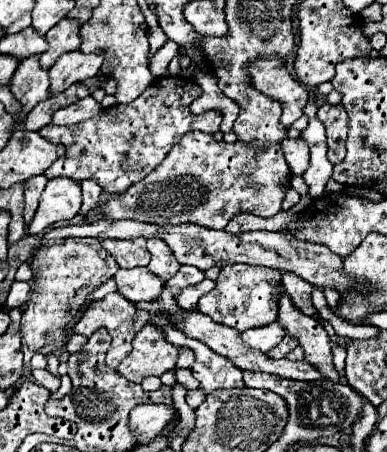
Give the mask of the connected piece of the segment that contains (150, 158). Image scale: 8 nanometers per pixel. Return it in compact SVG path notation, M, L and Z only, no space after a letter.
M161 77L129 105L113 105L87 121L67 127L45 125L39 133L45 135L47 141L65 145L67 149L65 155L45 171L47 179L69 177L77 183L91 179L107 193L127 191L133 183L149 175L187 131L219 131L221 115L193 115L189 111L189 105L199 95L201 87L187 77Z

